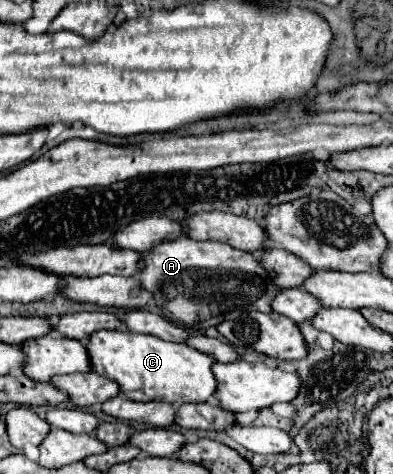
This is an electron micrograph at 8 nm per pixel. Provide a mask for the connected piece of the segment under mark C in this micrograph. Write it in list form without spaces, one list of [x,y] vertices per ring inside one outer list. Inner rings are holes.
[[[99,330],[87,340],[87,352],[93,372],[117,382],[121,394],[129,400],[159,400],[179,406],[185,402],[207,402],[215,396],[217,380],[211,372],[215,360],[187,344],[165,342],[157,336],[127,330]]]

